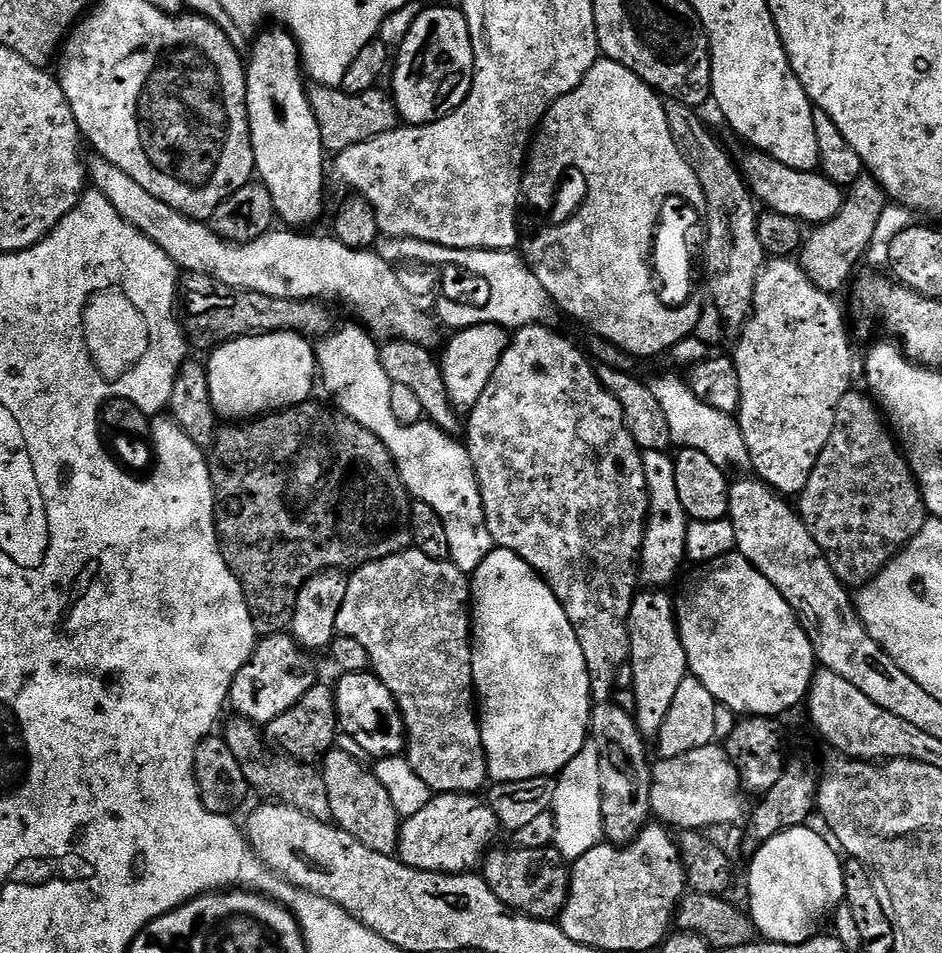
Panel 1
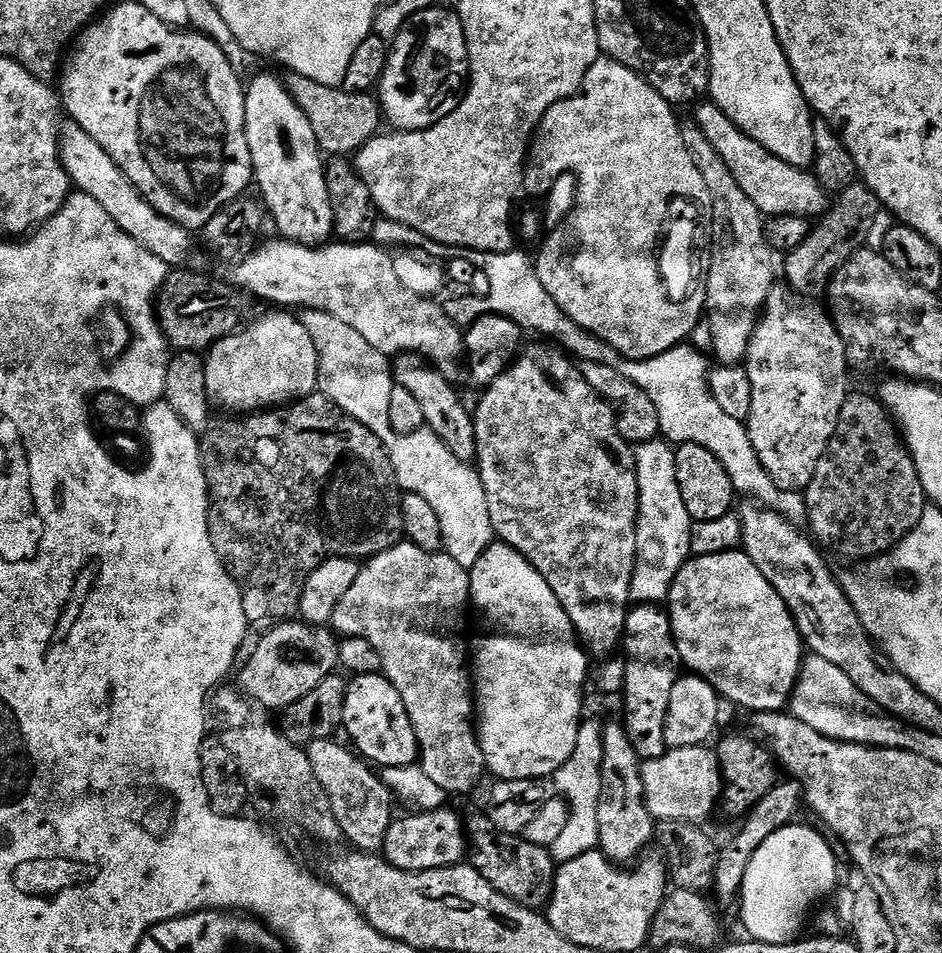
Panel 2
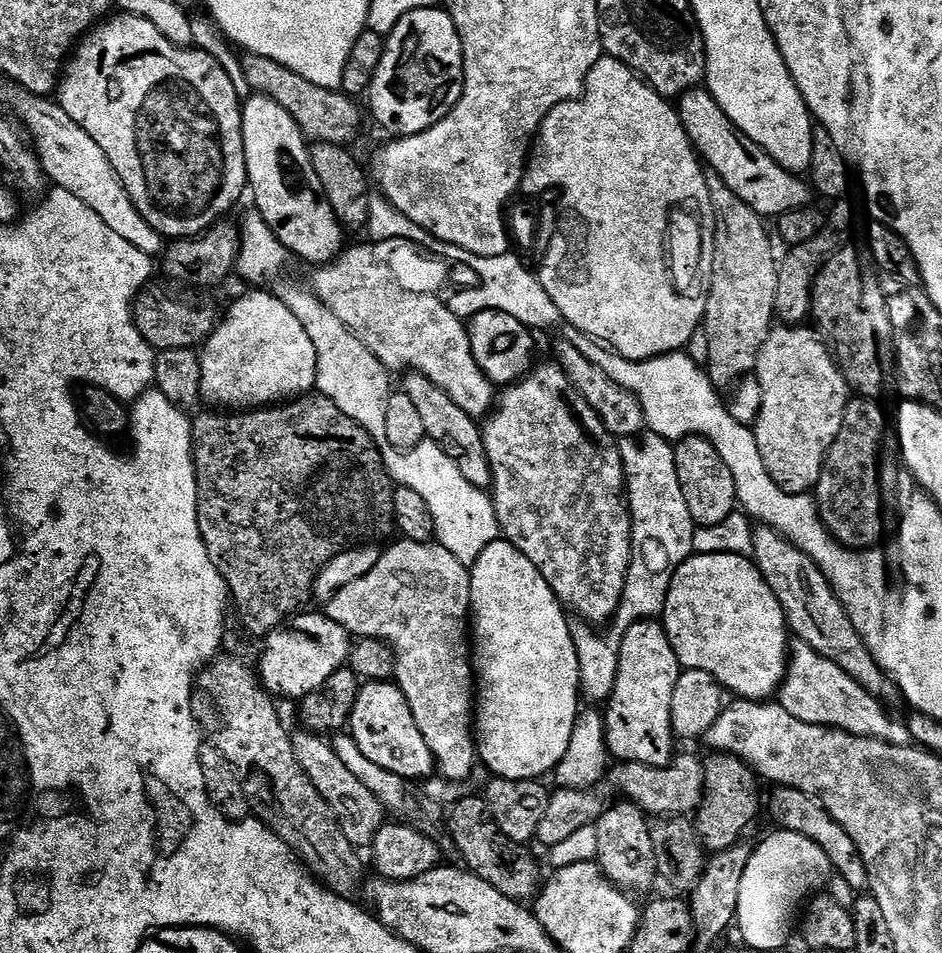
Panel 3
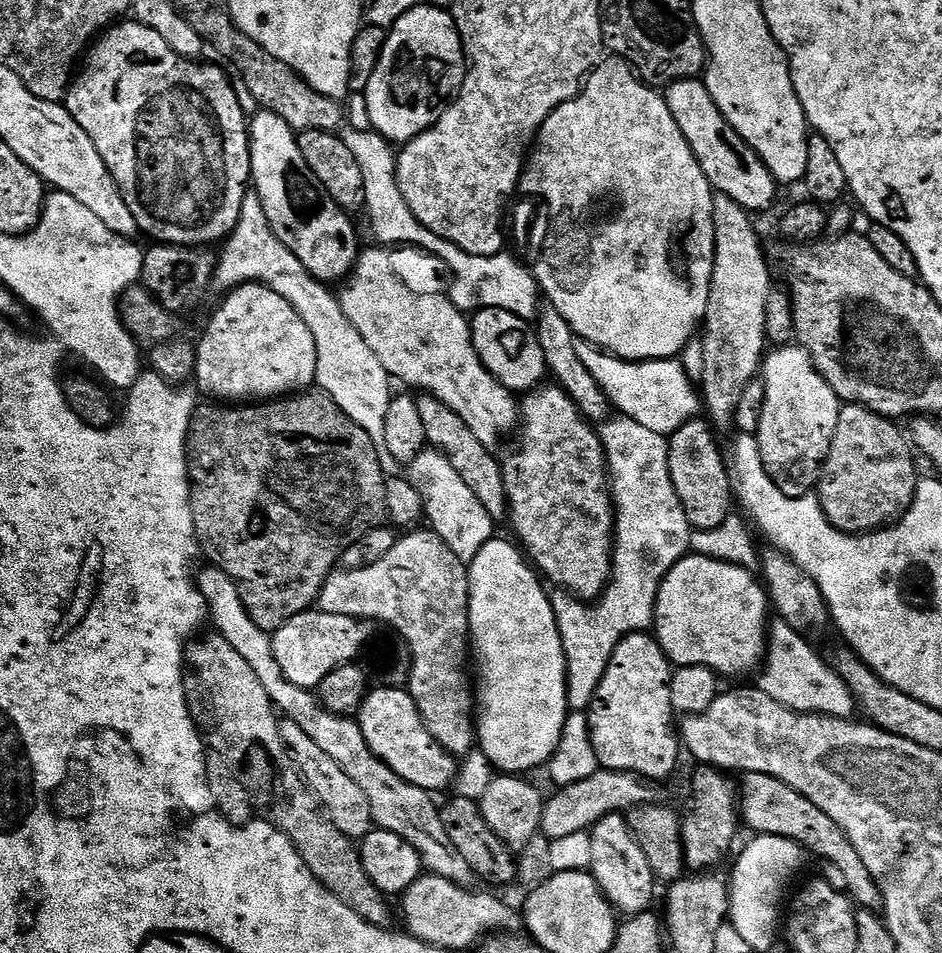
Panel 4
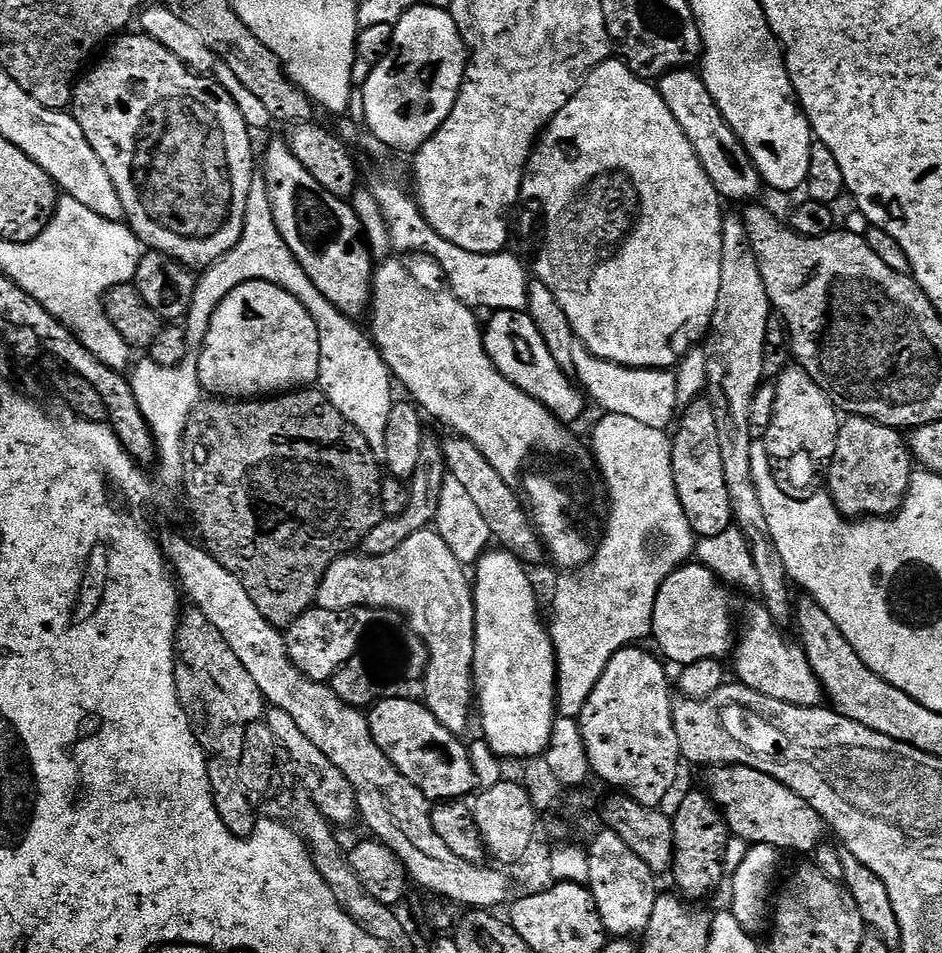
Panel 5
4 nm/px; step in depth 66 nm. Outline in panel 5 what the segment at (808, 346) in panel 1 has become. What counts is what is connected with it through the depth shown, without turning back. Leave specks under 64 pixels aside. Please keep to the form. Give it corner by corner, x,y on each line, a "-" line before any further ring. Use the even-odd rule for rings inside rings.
789,366
775,381
774,416
770,430
762,443
768,452
772,477
787,496
803,498
817,491
825,475
828,463
834,458
834,446
838,442
841,413
832,405
832,400
799,368

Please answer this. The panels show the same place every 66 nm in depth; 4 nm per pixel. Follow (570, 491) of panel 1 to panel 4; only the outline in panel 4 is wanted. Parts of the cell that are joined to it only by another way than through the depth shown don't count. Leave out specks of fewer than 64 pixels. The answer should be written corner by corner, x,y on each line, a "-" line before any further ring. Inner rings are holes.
541,386
525,395
522,400
522,423
518,428
520,445
516,452
512,452
508,457
503,457
502,467
504,470
504,482
506,484
506,494
508,495
508,514
510,525
516,531
515,539
522,545
527,559
538,569
541,577
550,579
556,583
557,589
563,590
578,600
585,602
599,601
609,580
612,579
612,549
614,547
614,533
616,530
616,509
612,502
612,486
608,474
608,459
604,453
604,444
600,441
600,433
589,421
585,420
578,406
572,401
563,388
559,386
-
621,813
602,818
590,829
590,862
592,876
617,913
625,917
637,916
653,907
652,899
658,887
656,875
650,870
650,862
642,846
638,846
627,819

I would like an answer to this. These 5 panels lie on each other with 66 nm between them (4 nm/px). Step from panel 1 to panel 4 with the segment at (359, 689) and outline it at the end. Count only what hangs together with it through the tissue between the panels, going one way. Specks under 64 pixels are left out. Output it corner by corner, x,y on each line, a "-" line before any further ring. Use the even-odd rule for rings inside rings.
373,687
369,691
358,713
358,723
362,738
366,738
366,746
378,759
386,762
394,774
406,778
406,782
433,794
439,794
443,788
451,789
458,773
457,757
450,755
432,737
408,691
403,687
383,687

